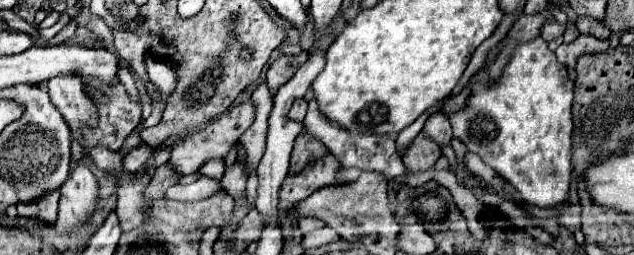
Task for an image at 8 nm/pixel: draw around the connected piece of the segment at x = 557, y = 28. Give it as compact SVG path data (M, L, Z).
M553 21L553 23L547 23L547 25L543 27L543 33L541 33L541 37L543 37L545 41L551 41L551 39L555 39L555 37L563 35L565 27L567 27L567 25L559 25L557 21Z

